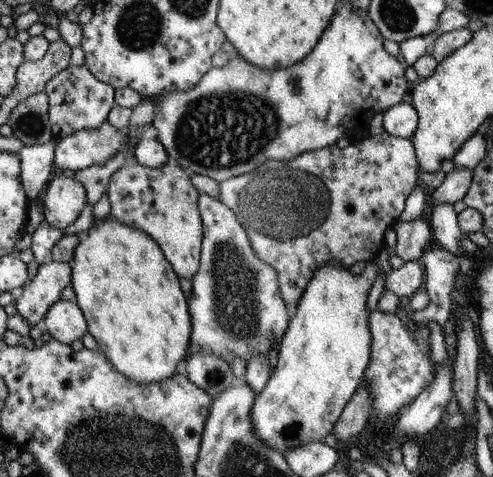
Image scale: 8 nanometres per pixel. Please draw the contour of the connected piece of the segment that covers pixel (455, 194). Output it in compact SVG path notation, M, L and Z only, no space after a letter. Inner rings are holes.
M454 167L452 172L445 174L445 179L434 189L428 208L432 208L436 203L452 203L463 200L469 191L472 179L472 169Z

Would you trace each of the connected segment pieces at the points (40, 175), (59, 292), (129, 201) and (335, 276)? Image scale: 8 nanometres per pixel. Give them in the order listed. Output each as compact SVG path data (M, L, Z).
M52 138L41 145L22 147L19 156L22 158L22 182L29 197L35 199L45 190L52 174L55 162L57 139Z
M52 261L42 264L32 280L28 280L13 302L13 311L32 327L42 320L50 307L63 298L63 290L71 284L72 268L68 263Z
M132 161L111 174L106 194L111 202L112 218L147 232L163 249L176 272L192 280L199 270L204 234L202 213L196 204L198 192L186 170L169 163L151 169Z
M374 261L358 275L338 263L324 263L300 304L292 308L278 363L262 392L255 396L251 412L255 433L275 451L284 454L303 444L324 443L364 381L372 344L367 298L377 272L384 273Z

